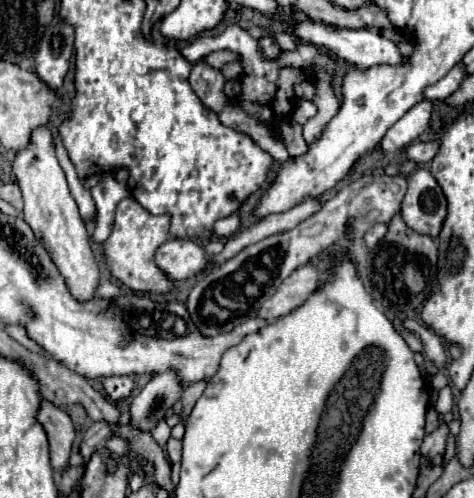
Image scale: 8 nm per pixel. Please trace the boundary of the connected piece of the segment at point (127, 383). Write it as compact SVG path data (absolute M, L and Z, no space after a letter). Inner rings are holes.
M112 376L112 378L104 378L104 390L108 394L110 400L122 400L126 396L130 396L134 388L134 382L130 376Z

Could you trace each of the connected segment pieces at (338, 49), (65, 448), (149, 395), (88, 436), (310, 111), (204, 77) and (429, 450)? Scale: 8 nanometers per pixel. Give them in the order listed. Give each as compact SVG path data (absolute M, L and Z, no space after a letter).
M304 20L298 22L294 26L294 36L302 42L312 42L316 46L326 48L328 52L332 52L338 58L344 58L346 62L350 62L352 66L360 68L360 70L368 70L376 64L390 64L390 66L400 66L406 62L406 56L400 54L398 46L386 38L382 38L380 34L374 34L370 30L342 30L342 28L334 28L334 26L326 26L320 22L312 22L312 20Z
M42 402L38 420L44 426L50 442L50 462L54 472L64 474L70 468L70 452L72 452L72 442L76 438L74 424L66 412L56 408L50 402Z
M172 370L164 374L154 374L152 380L142 388L142 392L132 398L132 424L140 430L150 432L156 426L156 420L162 418L164 412L180 400L182 392L184 388L180 386Z
M94 422L86 434L84 434L84 440L82 440L82 446L80 446L80 452L84 456L84 464L88 462L88 458L92 456L94 450L106 446L108 438L112 436L112 428L108 422Z
M298 100L292 110L292 120L296 120L300 126L304 126L312 116L316 114L316 104L308 100Z
M204 60L192 66L190 86L200 98L200 102L206 108L212 108L212 112L216 114L220 114L220 108L224 108L224 104L228 104L228 96L224 94L224 84L226 80L220 74L220 70L212 70Z
M440 422L440 426L438 426L428 438L424 438L422 454L424 454L424 456L430 456L430 458L436 456L436 454L444 456L444 454L446 454L446 440L448 440L448 434L450 434L448 426L446 426L444 422Z

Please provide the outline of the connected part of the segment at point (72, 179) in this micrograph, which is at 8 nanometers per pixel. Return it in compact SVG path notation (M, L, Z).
M56 134L56 154L58 154L58 162L60 162L62 170L66 172L66 180L68 180L68 186L70 186L70 194L72 194L72 198L76 200L82 218L84 218L84 220L90 220L92 214L94 214L94 210L96 210L94 200L92 200L90 192L82 186L82 180L76 176L76 170L74 170L70 158L68 158L68 154L66 154L66 150L64 150L64 146L62 146L58 134Z

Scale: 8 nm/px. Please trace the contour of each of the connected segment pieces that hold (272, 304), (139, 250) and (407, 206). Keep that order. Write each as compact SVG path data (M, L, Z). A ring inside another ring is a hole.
M312 266L296 268L296 272L292 272L292 276L288 276L288 280L284 280L284 284L280 284L280 288L274 292L274 296L270 296L262 304L258 316L268 322L272 322L280 316L286 316L288 312L298 308L318 288L318 284L320 284L318 272Z
M132 196L124 198L116 206L112 232L104 240L104 258L106 258L106 266L112 272L112 276L120 280L124 286L128 286L132 292L166 294L174 290L174 280L164 276L164 272L160 272L160 268L156 268L156 262L154 262L156 248L160 248L160 244L168 240L168 228L170 228L168 224L170 224L168 214L152 216Z
M418 168L408 176L408 192L402 200L400 214L414 232L432 238L440 236L444 216L448 214L448 202L428 168Z

